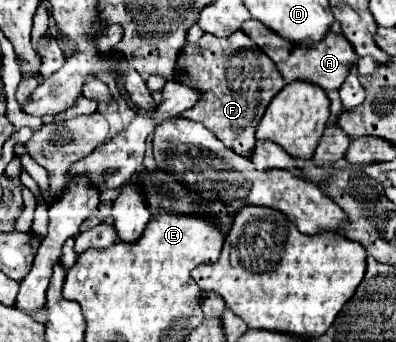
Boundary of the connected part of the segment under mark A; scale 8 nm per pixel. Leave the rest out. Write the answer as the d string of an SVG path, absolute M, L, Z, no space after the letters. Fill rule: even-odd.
M328 31L324 35L324 39L320 39L320 41L312 43L312 45L308 43L308 45L296 47L290 53L290 57L284 63L278 65L278 69L284 75L286 83L290 83L294 79L302 79L302 81L316 83L316 85L320 85L326 91L332 91L332 89L340 89L340 85L346 81L346 77L350 75L350 69L356 63L358 63L358 55L356 55L354 47L350 45L350 41L346 41L342 33Z

